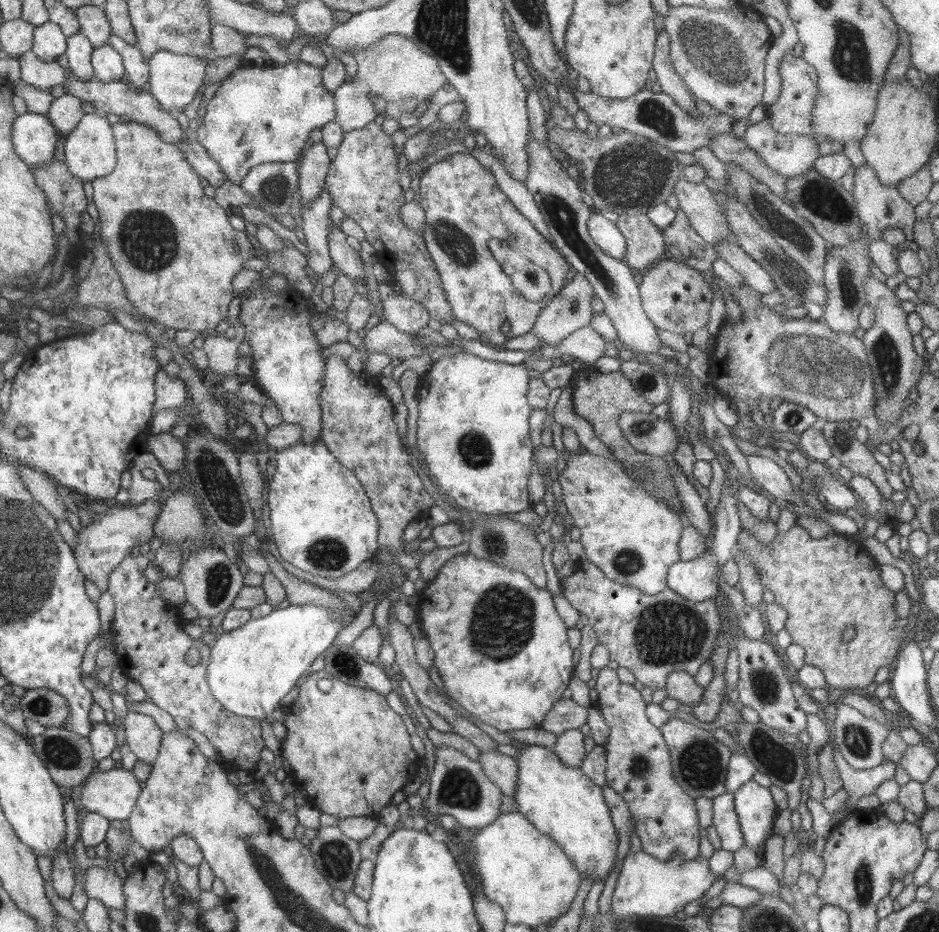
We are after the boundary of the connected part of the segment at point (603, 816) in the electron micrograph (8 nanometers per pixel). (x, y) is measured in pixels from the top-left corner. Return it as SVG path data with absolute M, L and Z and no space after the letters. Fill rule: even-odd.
M523 744L515 759L518 765L518 780L514 798L518 812L521 812L541 833L552 837L552 840L564 849L577 866L582 880L592 878L594 884L596 880L607 875L616 864L618 835L601 786L594 784L581 768L566 766L556 752L540 744Z

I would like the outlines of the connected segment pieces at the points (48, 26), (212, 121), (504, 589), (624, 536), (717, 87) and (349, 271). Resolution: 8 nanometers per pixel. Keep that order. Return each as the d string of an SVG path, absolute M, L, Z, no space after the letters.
M46 22L35 27L31 50L41 61L54 62L66 49L67 36L64 36L60 26Z
M295 57L283 65L266 68L244 68L234 70L214 97L208 101L203 122L193 137L218 163L221 171L231 183L239 185L253 166L267 162L295 162L314 128L320 128L336 118L334 94L322 84L321 68L314 67Z
M465 553L458 554L450 558L439 570L432 581L428 581L429 586L418 593L420 599L425 603L427 617L420 619L419 623L427 639L430 641L434 651L434 664L438 669L440 678L447 688L447 694L456 703L460 704L469 713L474 714L485 722L498 728L503 732L507 730L522 730L523 728L541 728L542 721L546 714L552 709L552 706L561 698L566 688L569 688L570 677L575 672L575 665L572 661L573 649L568 643L566 635L567 626L564 624L554 607L553 597L547 589L541 589L534 586L534 583L521 572L508 570L500 567L490 561L481 560L474 555Z
M588 452L568 458L566 468L558 480L562 484L564 506L572 516L573 526L580 530L579 541L584 547L587 560L614 582L633 586L644 594L653 595L662 592L667 587L668 570L674 563L680 561L679 540L687 524L684 515L670 510L668 504L653 499L646 490L636 486L615 460Z
M747 5L734 9L708 9L694 6L678 6L668 8L664 17L664 28L670 39L670 58L674 72L694 98L708 102L712 108L727 114L736 120L744 119L750 111L762 104L765 88L765 58L771 47L772 37L766 42L756 37L758 22L765 22L764 16Z
M330 226L329 253L333 264L339 268L339 272L351 278L351 280L362 280L366 283L365 270L362 259L346 241L346 235L339 227Z

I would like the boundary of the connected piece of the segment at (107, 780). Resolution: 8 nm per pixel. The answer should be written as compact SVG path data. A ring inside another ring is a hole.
M96 768L85 782L76 789L74 796L87 812L97 812L109 820L126 820L134 810L140 793L140 781L132 771L113 768L100 772Z

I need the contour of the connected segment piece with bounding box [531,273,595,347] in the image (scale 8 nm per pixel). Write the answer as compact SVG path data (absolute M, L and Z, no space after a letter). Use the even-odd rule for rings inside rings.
M580 273L571 280L566 280L565 285L559 293L549 296L545 307L538 313L536 322L531 331L541 339L541 346L553 346L560 344L569 334L576 332L579 328L588 326L594 312L591 309L591 300L595 292L588 279Z

